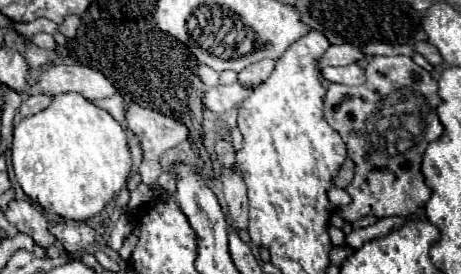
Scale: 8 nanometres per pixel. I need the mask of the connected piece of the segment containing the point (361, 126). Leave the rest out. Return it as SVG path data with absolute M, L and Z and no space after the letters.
M372 56L366 60L366 82L362 86L342 86L330 84L324 96L324 120L342 136L348 156L352 158L356 170L354 180L346 188L352 202L338 208L338 216L346 222L356 222L364 216L412 216L426 200L430 198L430 190L424 184L424 176L420 172L420 162L426 146L440 138L442 124L436 114L436 106L440 104L438 86L432 76L412 62L408 56Z

